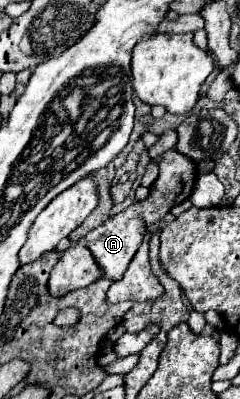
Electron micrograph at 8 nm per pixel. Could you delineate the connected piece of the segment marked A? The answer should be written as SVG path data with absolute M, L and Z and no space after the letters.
M167 151L159 157L157 163L159 163L161 173L159 173L159 181L155 181L153 187L149 189L149 197L145 201L137 201L131 207L127 207L125 211L109 217L103 225L99 225L97 229L93 229L85 235L85 245L89 247L95 261L101 265L101 269L105 271L105 277L109 277L113 281L121 279L121 275L125 273L129 261L133 259L133 255L137 253L137 249L143 241L145 231L149 231L151 225L159 223L171 211L171 207L189 199L189 195L193 193L195 179L197 179L193 159L189 159L177 151Z

